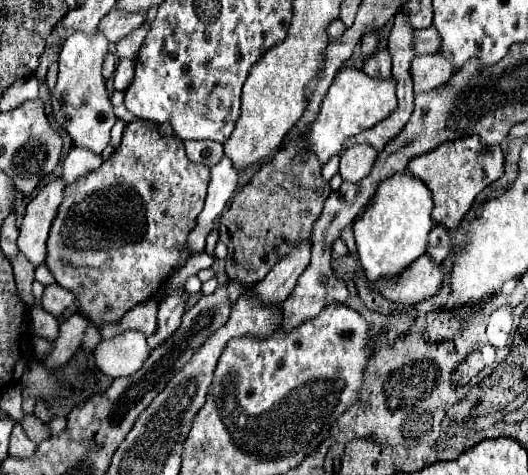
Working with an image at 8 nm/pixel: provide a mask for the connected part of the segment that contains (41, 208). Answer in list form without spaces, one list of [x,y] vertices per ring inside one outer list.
[[[55,178],[45,188],[39,190],[39,194],[27,204],[25,218],[19,226],[19,238],[17,246],[27,256],[27,260],[35,266],[45,262],[47,256],[47,234],[53,222],[53,216],[57,216],[57,208],[63,200],[63,180]]]

